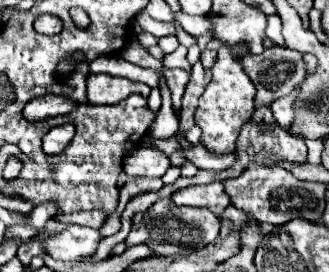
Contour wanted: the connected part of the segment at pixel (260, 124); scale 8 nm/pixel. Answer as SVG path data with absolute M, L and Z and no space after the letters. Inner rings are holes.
M262 106L262 108L258 108L256 112L254 112L254 118L248 122L248 124L244 124L244 128L242 128L242 132L240 132L240 136L238 136L238 144L236 144L236 160L234 160L234 164L228 168L228 170L222 170L222 172L218 172L218 174L212 174L212 172L208 172L208 170L198 170L198 174L194 176L194 178L178 178L174 184L168 184L168 186L164 186L160 192L148 192L148 194L138 194L138 196L134 196L130 202L128 202L128 206L124 208L124 212L122 212L122 218L130 218L130 222L132 222L132 216L136 214L136 212L144 212L148 206L152 206L156 200L160 200L160 198L164 198L164 196L172 196L174 192L178 192L178 190L182 190L182 188L186 188L186 186L192 186L192 184L208 184L208 182L214 182L214 180L228 180L228 178L232 178L232 176L240 176L240 172L244 172L244 168L250 168L250 164L258 164L258 166L278 166L278 164L282 164L282 162L292 162L292 164L304 164L304 162L308 162L308 148L306 148L306 144L304 144L304 140L300 140L298 136L292 136L290 132L288 132L288 128L282 128L282 126L278 126L276 122L274 122L274 118L272 118L272 110L268 108L268 106Z

